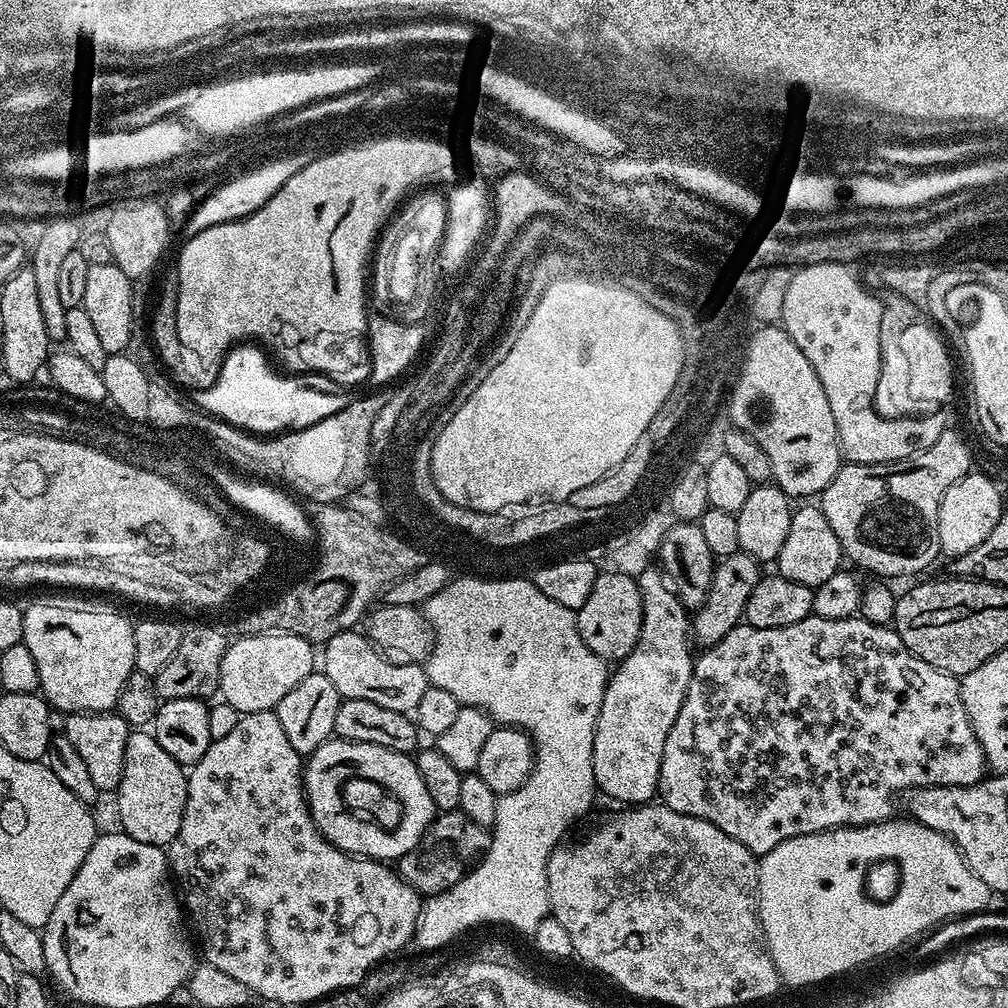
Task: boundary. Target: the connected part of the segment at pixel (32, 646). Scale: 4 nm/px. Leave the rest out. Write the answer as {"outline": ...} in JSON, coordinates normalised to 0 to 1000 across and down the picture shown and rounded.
{"outline":[[[32,599],[24,603],[24,634],[22,638],[26,645],[34,653],[35,660],[38,661],[38,673],[40,674],[39,686],[45,694],[57,707],[70,708],[72,706],[110,706],[114,703],[117,692],[121,688],[121,681],[125,681],[125,673],[135,662],[133,657],[133,619],[126,615],[119,607],[94,607],[91,603],[70,603],[67,599]]]}

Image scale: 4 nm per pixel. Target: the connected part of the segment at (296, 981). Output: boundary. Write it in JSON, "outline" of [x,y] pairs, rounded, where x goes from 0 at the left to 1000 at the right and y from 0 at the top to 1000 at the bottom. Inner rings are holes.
{"outline":[[[273,705],[241,707],[236,720],[232,720],[232,724],[228,724],[228,728],[222,729],[221,732],[211,734],[204,748],[200,748],[195,758],[189,759],[186,767],[187,791],[185,804],[181,808],[181,819],[177,819],[177,827],[165,838],[167,860],[192,925],[194,920],[193,928],[196,930],[197,943],[198,940],[202,943],[201,951],[216,958],[216,962],[222,963],[223,966],[228,966],[228,970],[248,978],[250,985],[257,991],[259,988],[260,991],[271,992],[274,996],[309,997],[338,981],[352,981],[357,976],[356,972],[376,952],[381,952],[388,944],[410,936],[419,900],[417,886],[411,884],[397,870],[392,860],[340,845],[320,829],[306,805],[301,780],[302,768],[299,747],[294,746],[292,740],[288,740],[288,732],[284,732],[284,724],[280,724],[280,716],[276,716]]]}

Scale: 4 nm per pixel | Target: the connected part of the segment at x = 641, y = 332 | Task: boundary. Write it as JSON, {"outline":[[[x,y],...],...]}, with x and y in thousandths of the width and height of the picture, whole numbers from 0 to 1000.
{"outline":[[[559,278],[544,289],[543,300],[536,296],[530,303],[524,321],[518,324],[502,355],[486,367],[480,382],[471,391],[466,391],[464,405],[457,406],[456,413],[440,424],[440,437],[433,440],[435,486],[438,486],[442,495],[452,496],[453,505],[500,506],[496,504],[506,503],[508,496],[532,496],[535,492],[541,492],[544,498],[563,497],[564,488],[576,487],[579,480],[593,478],[595,472],[600,472],[604,464],[611,462],[612,456],[618,455],[619,449],[626,446],[629,438],[633,438],[636,428],[649,415],[652,404],[658,402],[659,395],[665,392],[667,382],[675,372],[677,329],[669,327],[657,314],[647,316],[647,310],[639,310],[639,302],[623,302],[623,294],[615,294],[612,286],[591,286],[590,280],[580,278]]]}

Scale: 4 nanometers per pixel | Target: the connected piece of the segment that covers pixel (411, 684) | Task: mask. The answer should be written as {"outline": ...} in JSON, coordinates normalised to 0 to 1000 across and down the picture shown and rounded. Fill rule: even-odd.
{"outline":[[[337,626],[320,640],[319,666],[327,677],[331,677],[331,685],[335,685],[341,694],[375,696],[375,700],[383,700],[383,704],[412,707],[419,688],[427,682],[424,666],[417,659],[387,657],[369,640],[364,630],[357,628],[356,631],[354,627]]]}

